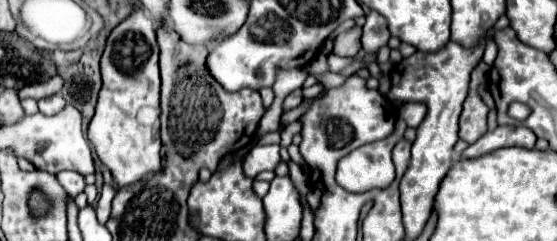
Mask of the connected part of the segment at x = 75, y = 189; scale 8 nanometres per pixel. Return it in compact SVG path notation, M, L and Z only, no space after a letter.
M64 170L64 172L58 172L56 178L58 178L60 186L66 190L66 194L68 194L70 198L76 198L76 196L78 196L80 192L84 192L84 188L86 188L86 182L84 182L84 176L82 176L82 174Z

